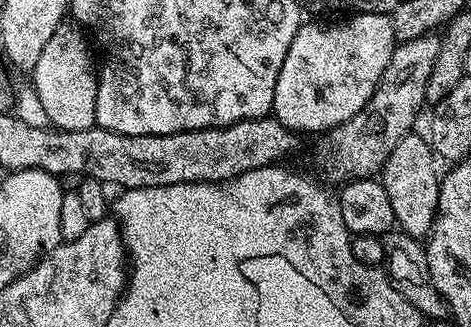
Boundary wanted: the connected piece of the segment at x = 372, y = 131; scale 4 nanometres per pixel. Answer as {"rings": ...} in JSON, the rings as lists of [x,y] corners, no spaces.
{"rings":[[[437,33],[419,35],[419,39],[394,44],[387,71],[383,71],[371,99],[367,99],[365,106],[351,119],[316,138],[313,161],[321,168],[320,176],[326,182],[348,183],[362,177],[376,178],[380,174],[399,139],[414,132],[416,125],[413,124],[421,108],[426,108],[427,79],[431,79],[431,67],[435,67],[440,46],[441,38]]]}

